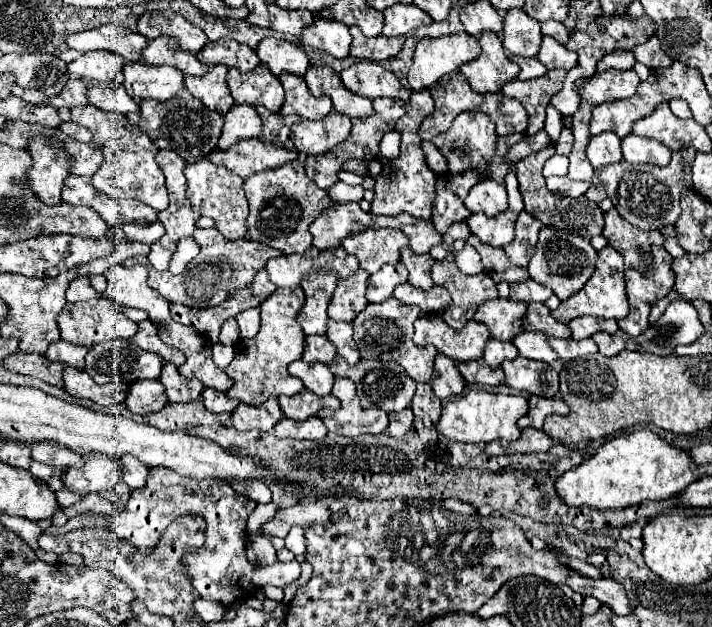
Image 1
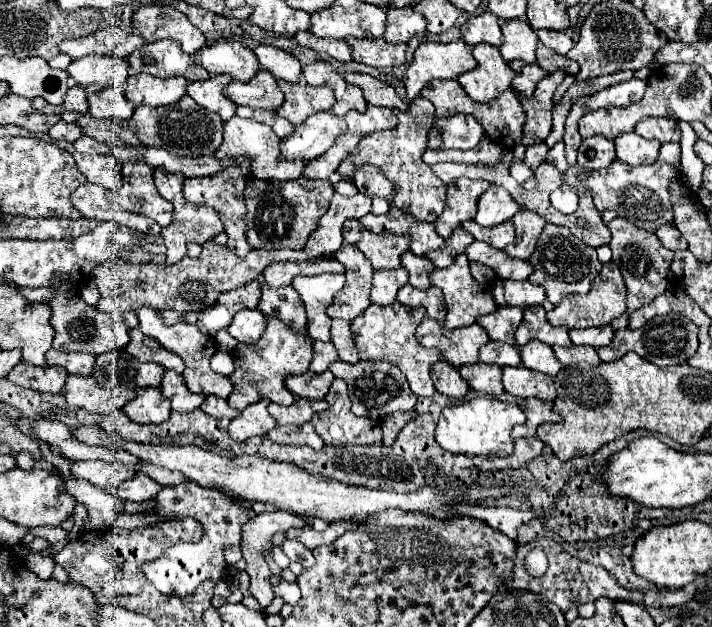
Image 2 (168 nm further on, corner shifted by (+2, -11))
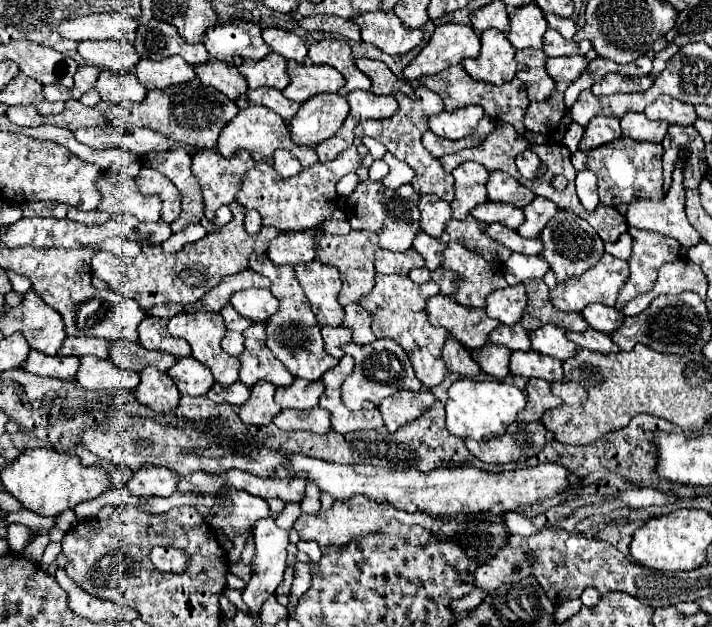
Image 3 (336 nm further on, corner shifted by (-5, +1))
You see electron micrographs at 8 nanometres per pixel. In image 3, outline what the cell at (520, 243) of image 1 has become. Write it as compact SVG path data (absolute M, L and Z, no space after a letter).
M536 196L526 208L526 220L524 224L518 228L520 236L524 238L538 238L538 234L542 232L542 228L548 224L550 218L554 218L558 212L558 206L552 200L546 200L542 196Z

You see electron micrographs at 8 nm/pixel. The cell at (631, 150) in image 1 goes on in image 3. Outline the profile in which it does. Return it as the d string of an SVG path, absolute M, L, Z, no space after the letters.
M628 112L622 116L622 136L640 142L662 142L666 136L666 120L648 120L642 112Z

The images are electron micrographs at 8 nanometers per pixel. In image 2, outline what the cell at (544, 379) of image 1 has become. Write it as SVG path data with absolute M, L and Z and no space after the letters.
M505 366L503 368L503 386L511 396L517 398L541 398L543 402L553 402L557 398L557 390L553 386L553 378L543 372L533 372L525 366Z

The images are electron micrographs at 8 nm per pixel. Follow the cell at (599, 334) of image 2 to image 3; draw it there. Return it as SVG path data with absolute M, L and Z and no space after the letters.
M588 304L582 310L582 316L588 320L588 324L600 332L614 332L616 328L620 328L620 324L624 322L624 312L612 306L604 306L604 304Z

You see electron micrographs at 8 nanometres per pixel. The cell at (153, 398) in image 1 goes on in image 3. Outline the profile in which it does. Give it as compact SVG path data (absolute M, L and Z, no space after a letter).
M154 366L140 372L140 384L134 390L134 396L140 404L150 406L154 412L172 412L180 400L174 380Z

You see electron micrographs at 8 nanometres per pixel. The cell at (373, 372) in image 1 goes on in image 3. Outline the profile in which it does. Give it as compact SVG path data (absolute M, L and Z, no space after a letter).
M374 340L368 346L350 342L344 346L344 354L350 354L356 362L352 376L348 376L348 380L344 382L344 388L342 388L344 404L348 404L348 408L352 408L352 410L362 408L364 400L368 400L372 404L380 404L380 400L384 400L386 396L392 396L400 388L410 388L414 392L422 388L404 348L394 340Z

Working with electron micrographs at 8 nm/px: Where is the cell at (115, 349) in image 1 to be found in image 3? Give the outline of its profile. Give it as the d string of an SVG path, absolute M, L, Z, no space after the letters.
M126 340L110 342L110 358L116 366L136 372L142 372L142 368L146 366L156 366L166 372L172 368L172 364L176 364L176 358L170 354L146 350L138 342L126 342Z

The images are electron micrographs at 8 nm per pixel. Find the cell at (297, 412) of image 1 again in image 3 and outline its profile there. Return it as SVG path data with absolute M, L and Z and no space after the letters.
M294 378L294 382L286 388L276 388L276 402L282 408L294 408L294 410L306 410L318 406L318 398L324 394L322 380L308 382Z

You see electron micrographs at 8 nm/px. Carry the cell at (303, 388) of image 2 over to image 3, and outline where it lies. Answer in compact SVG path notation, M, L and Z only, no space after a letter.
M252 254L248 264L254 272L270 278L270 282L272 282L270 290L274 292L276 300L280 302L278 312L274 316L270 316L266 322L266 330L268 330L266 346L288 368L288 372L292 376L304 378L304 380L320 380L328 368L338 364L338 360L324 352L324 342L320 336L320 324L316 322L316 318L310 310L308 298L304 296L298 280L294 276L294 268L288 264L284 264L284 266L272 264L266 254Z

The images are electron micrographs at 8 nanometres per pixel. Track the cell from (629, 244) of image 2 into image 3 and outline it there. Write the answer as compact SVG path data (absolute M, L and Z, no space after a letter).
M630 228L628 232L634 238L634 248L628 262L630 276L616 300L616 308L620 310L624 308L626 302L636 298L638 294L648 292L654 286L660 266L678 260L678 248L680 248L676 240L658 232L648 232L638 228Z

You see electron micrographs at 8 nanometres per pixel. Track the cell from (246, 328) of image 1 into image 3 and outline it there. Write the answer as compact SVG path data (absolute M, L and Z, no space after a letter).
M240 290L232 294L230 304L254 322L266 322L278 310L278 300L270 290Z

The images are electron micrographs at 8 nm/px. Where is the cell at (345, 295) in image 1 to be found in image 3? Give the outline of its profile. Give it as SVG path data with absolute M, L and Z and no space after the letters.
M352 230L346 236L336 236L328 232L316 232L314 236L316 242L316 258L332 258L332 266L338 268L340 280L342 280L342 290L338 296L338 302L342 306L348 306L352 302L358 302L364 294L368 294L374 286L374 252L380 248L378 236L372 232L364 230Z

